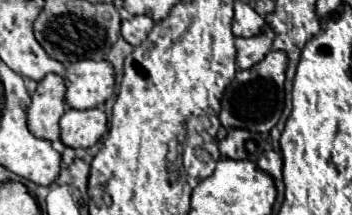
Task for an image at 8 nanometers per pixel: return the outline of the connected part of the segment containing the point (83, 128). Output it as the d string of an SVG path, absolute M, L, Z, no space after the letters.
M69 109L61 117L61 141L73 149L95 145L107 131L107 117L101 109Z

